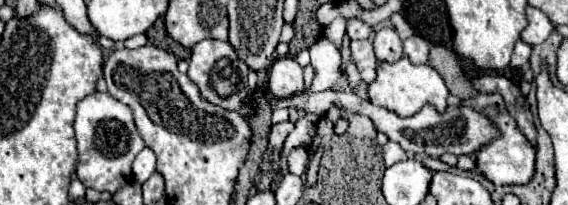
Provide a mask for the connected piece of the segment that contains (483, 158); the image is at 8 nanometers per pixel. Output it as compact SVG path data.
M478 94L476 98L464 100L462 106L472 106L476 112L492 118L494 126L498 128L500 136L488 142L488 146L482 146L474 158L476 158L476 170L482 172L492 184L526 184L534 176L534 156L536 150L528 144L526 136L518 130L514 118L504 110L504 102L500 94Z

